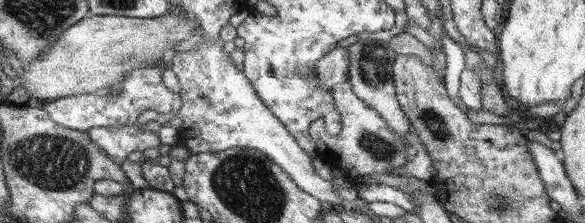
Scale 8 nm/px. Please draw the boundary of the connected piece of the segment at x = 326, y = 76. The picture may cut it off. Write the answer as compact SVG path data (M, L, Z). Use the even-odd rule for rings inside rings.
M337 47L331 50L317 62L315 71L320 76L317 79L327 87L334 88L335 85L349 81L349 49Z

